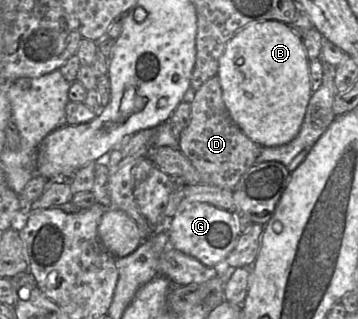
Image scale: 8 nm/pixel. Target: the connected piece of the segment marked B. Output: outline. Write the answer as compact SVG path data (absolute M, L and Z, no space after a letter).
M278 20L248 23L227 42L216 76L232 120L253 142L272 147L297 136L313 91L303 39L291 26Z

